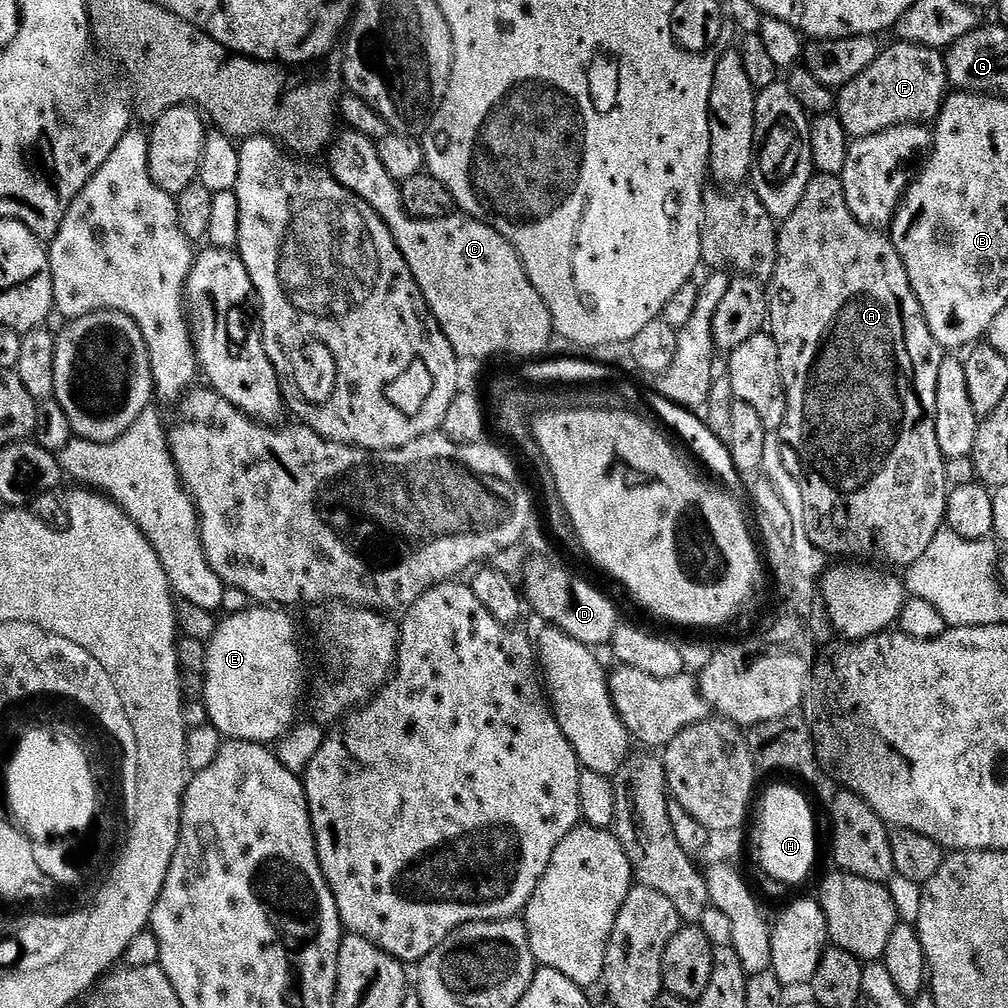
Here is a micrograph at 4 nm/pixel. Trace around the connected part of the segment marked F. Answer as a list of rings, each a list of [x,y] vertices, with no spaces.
[[[896,42],[893,48],[885,47],[880,57],[866,70],[862,70],[858,78],[854,78],[854,82],[858,82],[858,79],[862,80],[862,88],[870,88],[870,92],[872,88],[884,88],[884,102],[862,104],[862,106],[884,106],[884,125],[888,128],[935,121],[940,115],[938,102],[945,102],[946,97],[941,92],[936,96],[934,88],[940,84],[940,80],[942,86],[950,86],[948,75],[942,74],[942,67],[938,68],[943,64],[934,64],[935,52],[937,52],[935,48],[903,42]]]

